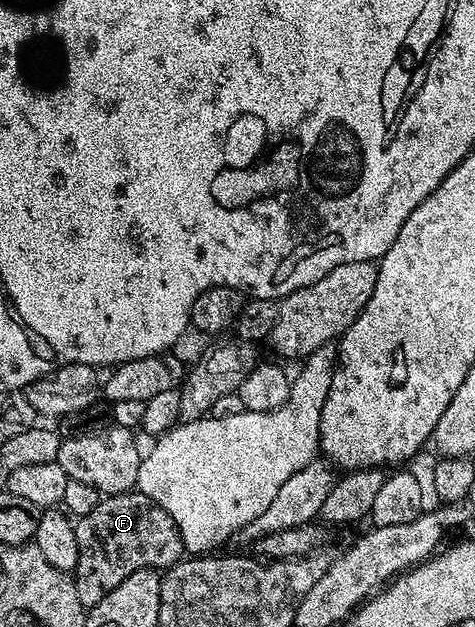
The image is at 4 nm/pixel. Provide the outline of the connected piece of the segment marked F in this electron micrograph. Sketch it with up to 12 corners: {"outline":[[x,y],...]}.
{"outline":[[102,496],[76,522],[79,603],[186,552],[163,507]]}

